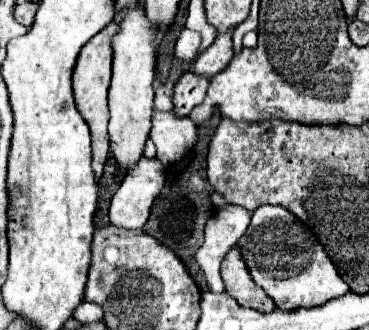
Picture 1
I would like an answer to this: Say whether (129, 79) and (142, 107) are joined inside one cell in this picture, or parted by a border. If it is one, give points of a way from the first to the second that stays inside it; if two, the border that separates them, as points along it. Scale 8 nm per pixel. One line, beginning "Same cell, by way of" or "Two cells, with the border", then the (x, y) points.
Same cell, by way of (136, 107)

